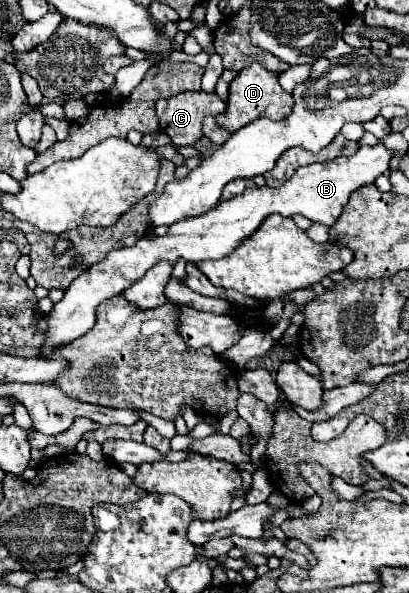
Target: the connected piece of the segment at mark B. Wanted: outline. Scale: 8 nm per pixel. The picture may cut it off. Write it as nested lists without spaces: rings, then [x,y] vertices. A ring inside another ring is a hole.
[[[382,143],[374,147],[360,147],[352,157],[338,157],[328,163],[312,163],[296,171],[294,177],[290,177],[282,187],[248,187],[242,195],[220,201],[214,209],[210,209],[204,215],[188,217],[170,227],[170,231],[164,237],[142,237],[132,247],[114,249],[108,253],[108,257],[90,269],[86,269],[68,289],[60,303],[54,305],[54,309],[44,317],[48,327],[44,331],[44,343],[38,349],[38,357],[52,355],[58,347],[68,345],[70,341],[86,335],[94,323],[96,323],[96,307],[114,297],[114,293],[126,291],[132,283],[144,277],[144,273],[160,259],[170,261],[172,265],[178,261],[178,257],[198,263],[204,259],[224,259],[228,257],[244,239],[248,239],[266,217],[278,213],[282,217],[292,215],[304,215],[316,223],[324,223],[332,227],[336,219],[340,217],[348,197],[352,191],[356,191],[362,185],[374,183],[378,175],[388,171],[392,151],[388,151]]]

